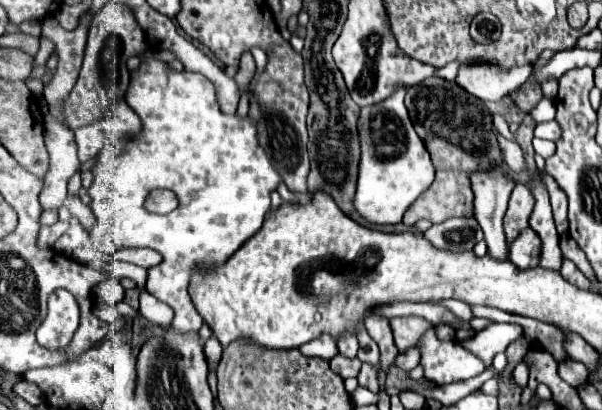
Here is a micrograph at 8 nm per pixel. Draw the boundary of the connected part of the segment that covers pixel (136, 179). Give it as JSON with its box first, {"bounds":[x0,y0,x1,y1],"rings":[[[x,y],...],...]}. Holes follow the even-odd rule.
{"bounds":[88,61,282,331],"rings":[[[146,61],[142,63],[130,77],[130,87],[128,87],[128,93],[126,93],[126,103],[138,113],[138,117],[142,119],[142,131],[138,137],[134,139],[128,139],[128,141],[120,141],[120,143],[114,143],[114,145],[108,145],[100,151],[98,155],[98,163],[94,165],[92,173],[94,173],[94,183],[92,187],[88,189],[88,195],[92,197],[92,205],[90,209],[94,211],[94,217],[96,217],[96,223],[94,223],[94,229],[92,229],[92,247],[96,251],[102,251],[102,253],[116,253],[118,249],[128,249],[128,247],[148,247],[148,249],[154,249],[162,255],[162,263],[158,263],[156,267],[148,269],[148,283],[146,283],[146,291],[150,295],[154,295],[156,299],[168,303],[172,309],[174,309],[174,321],[172,321],[172,327],[178,329],[178,331],[198,331],[202,327],[202,317],[198,315],[198,311],[194,309],[192,301],[190,301],[190,295],[188,295],[188,283],[190,283],[190,275],[194,271],[194,267],[198,265],[218,265],[218,263],[224,263],[238,247],[242,247],[242,243],[246,239],[250,239],[264,223],[264,215],[266,211],[270,209],[270,191],[274,191],[278,187],[278,183],[282,181],[280,175],[276,173],[276,169],[270,165],[264,149],[258,145],[258,139],[256,139],[256,127],[254,127],[254,121],[250,121],[248,117],[246,119],[238,119],[236,115],[224,115],[220,109],[218,109],[218,101],[216,101],[216,91],[214,91],[214,85],[204,77],[204,75],[198,75],[198,73],[190,73],[190,71],[172,71],[166,63],[162,61]],[[152,189],[170,189],[176,193],[178,197],[178,207],[168,213],[168,215],[152,215],[150,211],[144,209],[144,199],[146,195],[152,191]]]}

